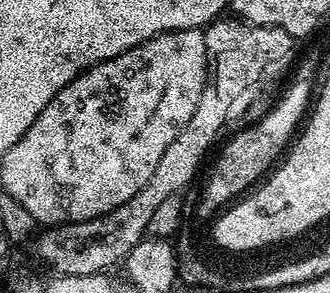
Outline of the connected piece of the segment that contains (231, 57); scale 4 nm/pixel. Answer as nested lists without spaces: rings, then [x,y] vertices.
[[[221,16],[203,27],[208,53],[210,73],[204,85],[202,96],[190,124],[178,132],[174,144],[162,152],[154,176],[126,204],[114,208],[101,218],[91,218],[85,222],[65,222],[58,226],[48,226],[35,235],[36,254],[57,275],[90,276],[111,271],[111,266],[119,267],[135,245],[148,234],[148,225],[158,204],[166,196],[180,194],[192,182],[200,161],[208,154],[212,141],[220,134],[232,105],[259,80],[267,66],[280,62],[294,46],[294,39],[282,28],[273,26],[251,26],[235,16]]]

